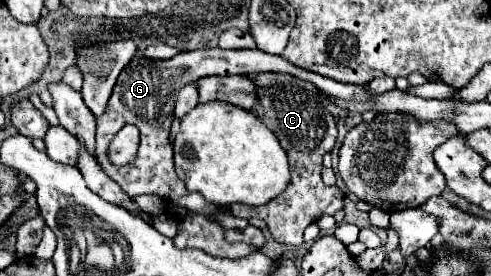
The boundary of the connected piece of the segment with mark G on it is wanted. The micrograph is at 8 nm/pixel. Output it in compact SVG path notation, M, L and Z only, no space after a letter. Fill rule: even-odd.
M215 47L181 52L167 61L151 61L141 55L135 55L135 59L121 71L105 113L97 117L97 161L101 163L103 171L111 179L115 179L129 197L135 197L141 193L155 193L167 199L169 203L177 203L195 213L191 219L187 219L187 223L181 223L179 233L173 239L175 247L181 247L181 249L201 247L207 255L217 255L221 259L243 259L245 255L253 253L253 247L247 243L237 243L237 245L227 243L223 239L223 229L217 223L205 219L205 213L219 213L219 207L211 207L211 203L207 202L201 194L191 193L183 187L183 181L175 175L175 167L173 167L173 147L169 145L169 129L171 129L171 107L175 105L175 95L187 83L193 83L207 75L229 75L229 73L257 75L265 71L291 73L295 77L315 83L319 89L323 89L329 95L339 95L341 99L369 99L373 95L367 91L367 87L351 87L347 83L335 83L333 79L293 67L293 63L287 63L281 55L267 55L259 49L225 51ZM127 123L133 123L141 129L141 145L133 163L117 167L115 163L109 161L109 155L107 155L109 143L113 141L117 131Z

